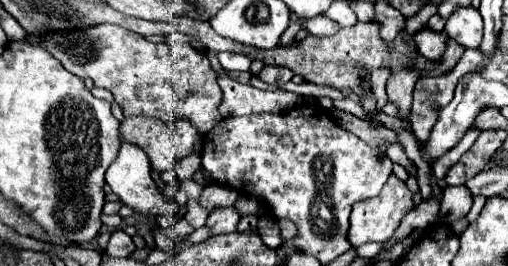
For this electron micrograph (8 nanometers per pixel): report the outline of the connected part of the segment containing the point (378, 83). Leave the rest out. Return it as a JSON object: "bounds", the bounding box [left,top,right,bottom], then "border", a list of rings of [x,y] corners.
{"bounds":[371,68,391,106],"border":[[[379,68],[377,72],[373,72],[371,86],[373,86],[373,92],[375,92],[375,98],[377,98],[377,104],[379,104],[379,106],[385,106],[385,104],[387,104],[385,82],[387,82],[389,76],[391,76],[391,72],[385,72],[385,68]]]}

